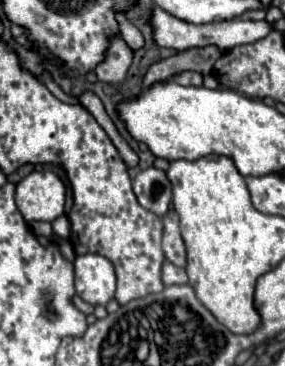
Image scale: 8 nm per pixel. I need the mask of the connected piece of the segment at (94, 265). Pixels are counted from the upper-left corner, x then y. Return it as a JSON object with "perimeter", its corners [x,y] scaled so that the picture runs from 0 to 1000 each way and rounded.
{"perimeter":[[[291,694],[256,716],[263,792],[270,803],[340,836],[368,836],[404,803],[404,738],[396,721],[347,694]]]}

